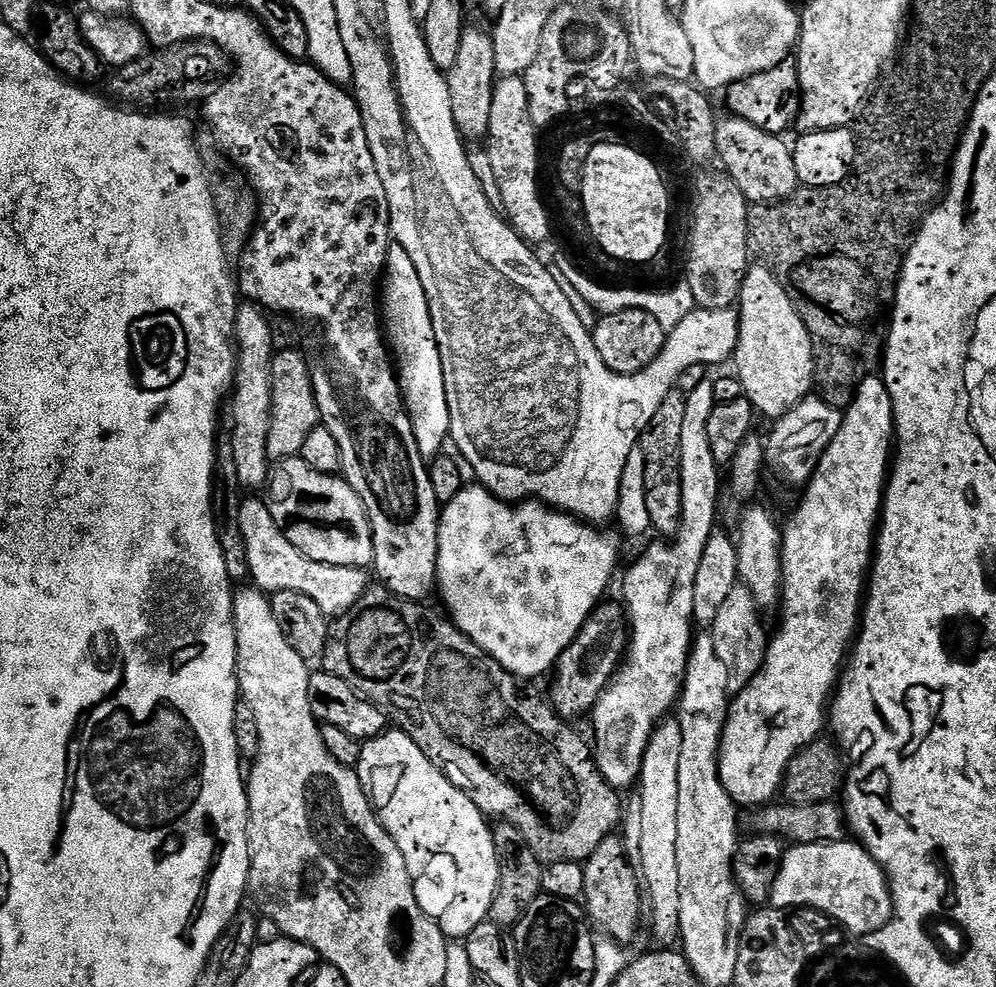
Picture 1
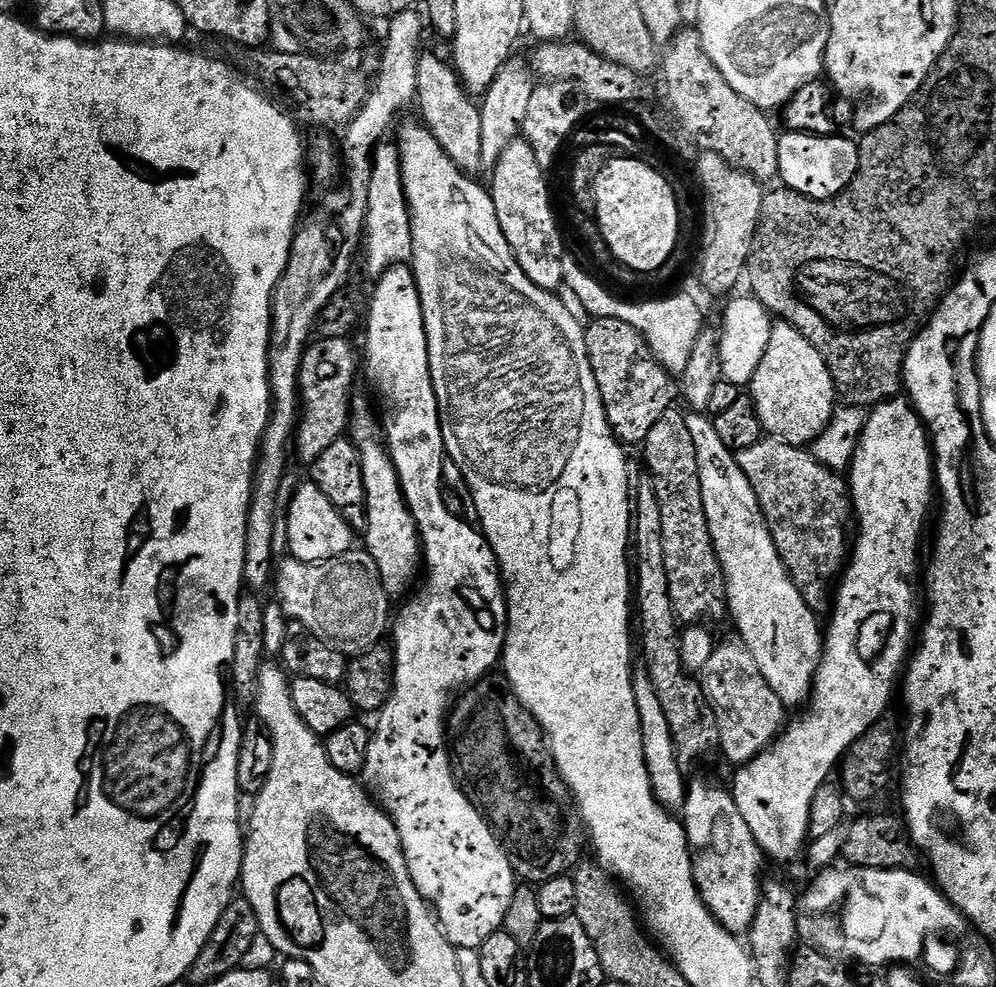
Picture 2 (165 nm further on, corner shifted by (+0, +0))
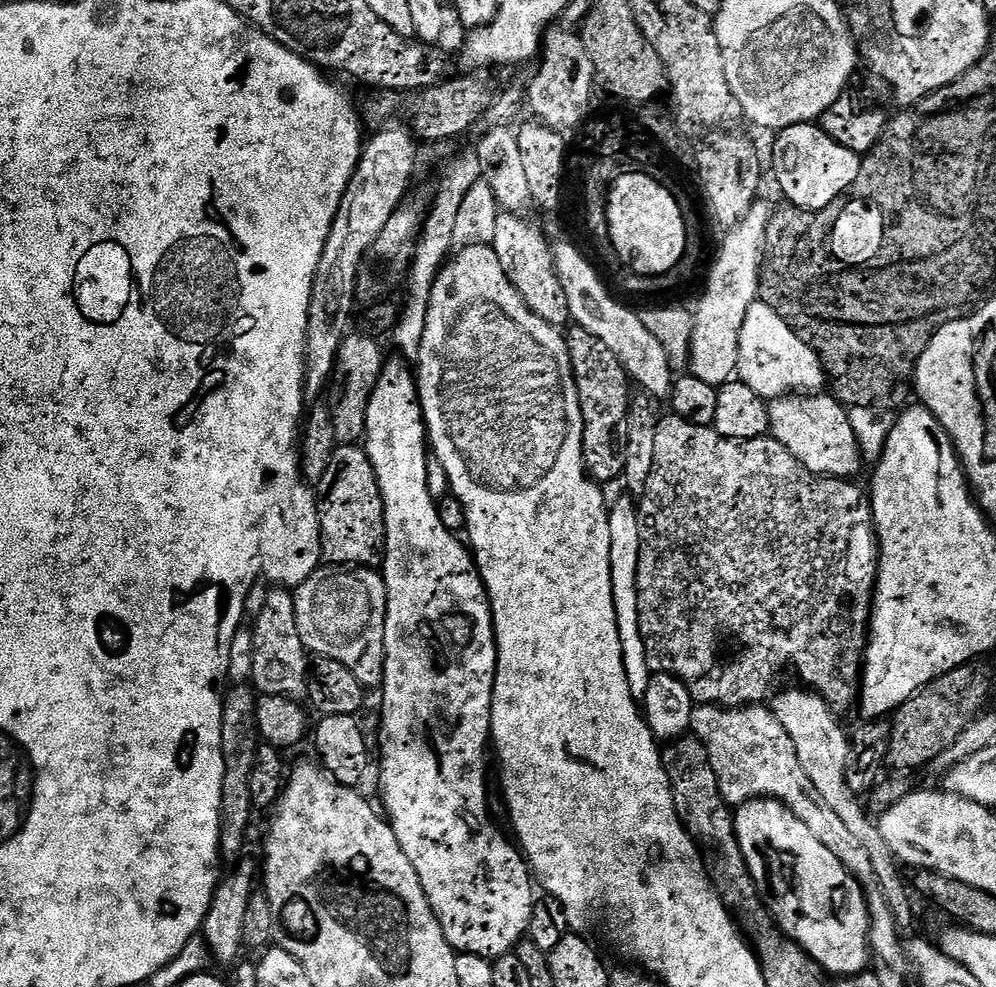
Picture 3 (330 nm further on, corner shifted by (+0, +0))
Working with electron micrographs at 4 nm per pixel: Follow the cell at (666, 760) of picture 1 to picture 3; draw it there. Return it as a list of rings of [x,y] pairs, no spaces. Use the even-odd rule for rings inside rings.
[[[628,498],[613,503],[609,513],[611,522],[611,558],[612,584],[615,587],[616,613],[619,616],[619,632],[623,642],[624,665],[627,668],[628,681],[634,690],[644,690],[650,683],[650,656],[647,642],[641,632],[640,606],[638,596],[638,572],[641,560],[641,542],[643,540],[642,520],[633,502]]]

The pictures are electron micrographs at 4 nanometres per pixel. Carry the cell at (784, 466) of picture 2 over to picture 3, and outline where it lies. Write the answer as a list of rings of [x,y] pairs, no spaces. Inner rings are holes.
[[[668,414],[668,417],[661,419],[656,426],[654,434],[654,466],[652,472],[648,476],[648,486],[646,489],[646,497],[652,503],[652,513],[642,520],[643,540],[641,542],[641,560],[640,570],[638,572],[638,596],[640,606],[640,622],[641,632],[647,642],[651,655],[654,657],[655,663],[661,673],[668,673],[671,676],[679,677],[683,680],[696,702],[700,704],[714,704],[721,708],[743,708],[745,706],[760,706],[765,703],[764,700],[768,695],[773,695],[772,687],[776,684],[776,679],[780,676],[780,671],[789,664],[790,667],[796,668],[796,672],[805,680],[807,687],[812,692],[823,696],[827,703],[831,704],[836,710],[848,708],[857,703],[860,699],[860,690],[862,687],[862,673],[866,663],[866,653],[869,650],[870,641],[870,621],[872,619],[872,611],[874,605],[874,597],[876,595],[876,577],[878,575],[878,565],[880,562],[880,545],[878,543],[878,533],[876,531],[876,521],[872,518],[872,501],[869,493],[864,492],[848,478],[837,478],[834,476],[816,476],[810,470],[806,470],[806,466],[802,466],[802,462],[798,462],[798,458],[794,458],[794,454],[790,454],[790,450],[786,450],[786,446],[782,446],[777,440],[771,438],[761,438],[759,440],[731,440],[717,432],[712,426],[698,426],[694,422],[684,420],[681,416]]]

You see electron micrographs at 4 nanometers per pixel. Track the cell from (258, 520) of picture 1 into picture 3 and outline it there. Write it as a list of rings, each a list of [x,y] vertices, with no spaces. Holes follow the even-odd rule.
[[[363,565],[322,568],[295,589],[294,598],[299,633],[309,653],[342,663],[366,688],[379,687],[384,681],[388,614],[383,575]]]

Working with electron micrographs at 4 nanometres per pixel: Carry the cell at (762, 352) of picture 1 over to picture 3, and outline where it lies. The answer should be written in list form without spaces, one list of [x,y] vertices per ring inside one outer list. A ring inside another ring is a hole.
[[[785,394],[769,403],[771,439],[777,440],[806,470],[816,476],[856,478],[860,472],[860,442],[850,424],[848,408],[835,395]]]

